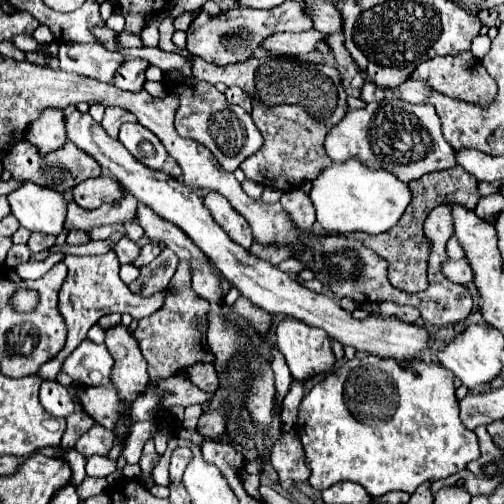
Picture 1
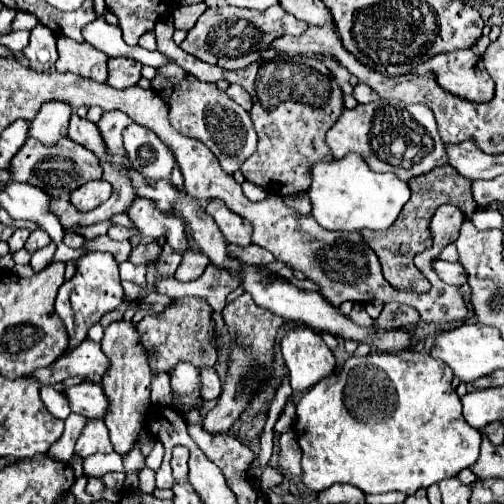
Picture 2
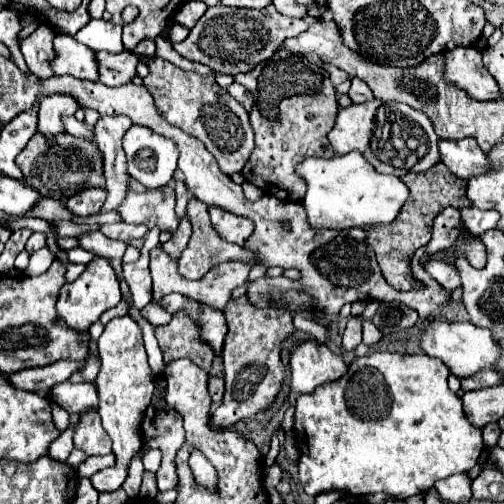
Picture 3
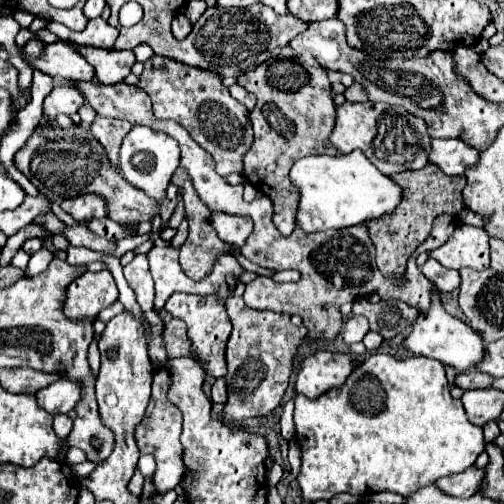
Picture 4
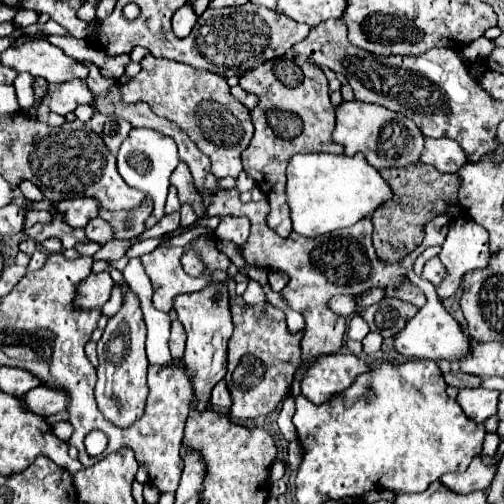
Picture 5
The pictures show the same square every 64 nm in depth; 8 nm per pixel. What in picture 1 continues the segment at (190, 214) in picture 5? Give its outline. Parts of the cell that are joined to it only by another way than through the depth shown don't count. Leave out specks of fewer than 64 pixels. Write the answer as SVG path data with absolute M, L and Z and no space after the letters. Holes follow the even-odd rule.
M164 248L154 262L142 268L140 278L130 282L128 288L138 296L148 296L148 294L152 296L156 292L162 292L170 284L176 266L178 266L178 256L170 248Z

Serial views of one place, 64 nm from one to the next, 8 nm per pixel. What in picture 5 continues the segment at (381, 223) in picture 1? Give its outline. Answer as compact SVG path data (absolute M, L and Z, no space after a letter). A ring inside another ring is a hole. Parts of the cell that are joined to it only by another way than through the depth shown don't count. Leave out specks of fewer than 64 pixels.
M294 154L288 162L286 178L286 202L292 216L292 228L294 232L300 232L300 236L308 238L354 226L364 216L374 214L374 210L392 196L392 190L378 170L360 154Z

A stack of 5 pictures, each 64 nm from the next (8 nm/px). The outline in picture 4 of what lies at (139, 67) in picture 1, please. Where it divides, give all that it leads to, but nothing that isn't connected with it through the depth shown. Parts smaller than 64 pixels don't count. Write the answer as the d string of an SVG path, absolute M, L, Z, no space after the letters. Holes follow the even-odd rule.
M74 44L76 52L80 52L96 70L96 76L102 84L118 84L122 82L128 74L132 64L136 62L134 54L128 50L116 52L116 50L102 50L94 46L80 46Z

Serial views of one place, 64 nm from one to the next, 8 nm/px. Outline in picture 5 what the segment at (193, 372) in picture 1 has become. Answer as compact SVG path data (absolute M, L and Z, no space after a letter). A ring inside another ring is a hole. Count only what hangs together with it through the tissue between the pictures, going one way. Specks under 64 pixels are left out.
M220 380L220 384L214 386L214 390L212 390L212 404L218 406L218 408L226 408L226 410L232 406L232 396L230 396L228 386L226 386L224 380Z

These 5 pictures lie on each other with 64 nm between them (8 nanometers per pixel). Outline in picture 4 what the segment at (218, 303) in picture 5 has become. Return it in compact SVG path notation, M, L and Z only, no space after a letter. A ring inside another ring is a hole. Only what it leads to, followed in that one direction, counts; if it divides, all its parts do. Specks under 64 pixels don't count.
M172 294L166 310L174 316L180 318L182 322L186 322L188 328L188 340L192 344L192 354L190 358L202 364L202 370L206 374L206 378L222 378L226 376L226 360L224 360L224 352L226 352L226 342L228 336L232 332L232 324L230 318L226 314L226 306L224 300L216 294L210 296L198 296L198 294Z

